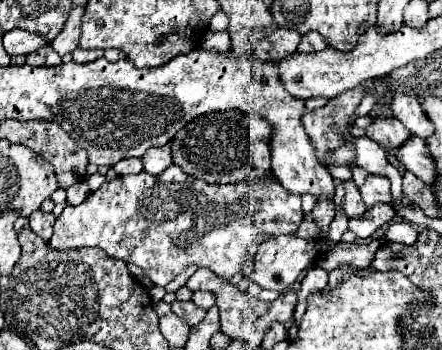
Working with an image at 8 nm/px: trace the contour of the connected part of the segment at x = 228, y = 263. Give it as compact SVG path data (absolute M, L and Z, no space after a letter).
M171 165L165 173L161 173L161 177L153 177L143 171L139 175L125 175L113 181L105 181L81 205L67 205L55 221L55 233L49 245L55 249L99 247L113 259L139 265L143 273L153 281L153 285L165 287L187 265L207 267L219 277L231 279L243 267L249 245L253 241L295 233L301 221L301 197L287 193L275 181L275 177L271 177L271 181L261 181L257 187L207 185L205 181L195 181L193 177L187 177L187 173L183 173L177 165Z

